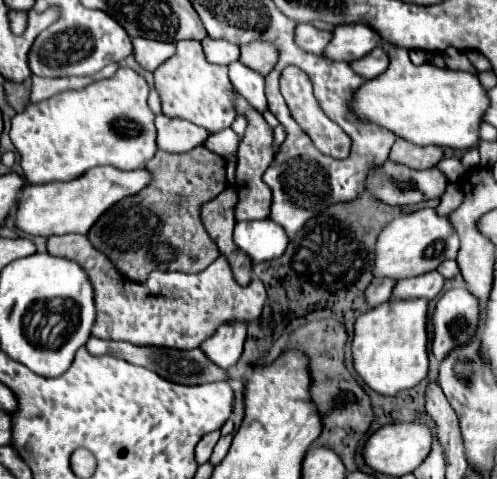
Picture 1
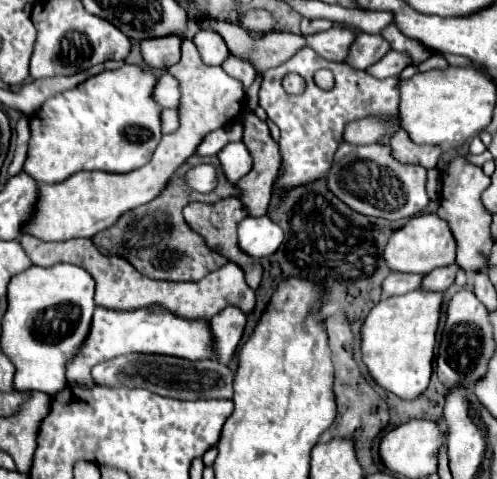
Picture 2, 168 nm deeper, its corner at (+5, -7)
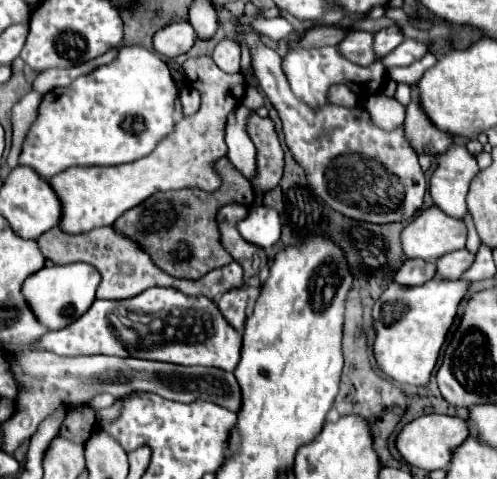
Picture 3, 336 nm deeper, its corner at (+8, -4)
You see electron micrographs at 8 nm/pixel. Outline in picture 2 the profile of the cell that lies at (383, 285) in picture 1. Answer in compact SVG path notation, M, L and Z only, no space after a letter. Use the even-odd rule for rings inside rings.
M391 272L387 280L383 282L383 294L385 296L397 296L407 294L413 290L419 290L423 282L423 274L409 274L409 272Z

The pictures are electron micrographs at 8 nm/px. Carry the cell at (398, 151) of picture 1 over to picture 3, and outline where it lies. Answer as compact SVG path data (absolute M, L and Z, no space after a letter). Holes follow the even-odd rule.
M416 97L410 101L406 109L406 121L404 121L404 137L412 145L416 153L426 153L430 157L436 157L444 153L452 145L452 137L448 133L438 131L422 113ZM446 141L446 147L444 147Z

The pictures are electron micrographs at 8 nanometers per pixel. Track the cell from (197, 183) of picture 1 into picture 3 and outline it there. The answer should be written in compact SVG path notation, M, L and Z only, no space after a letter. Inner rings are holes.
M226 157L216 161L214 169L218 171L222 185L220 189L206 193L202 189L180 189L180 191L164 191L154 193L144 203L128 209L114 225L116 233L128 235L128 239L136 241L152 261L172 277L182 279L200 279L208 271L224 267L232 263L230 253L220 245L220 233L216 227L216 211L228 203L240 203L252 207L254 189L248 179L244 179Z

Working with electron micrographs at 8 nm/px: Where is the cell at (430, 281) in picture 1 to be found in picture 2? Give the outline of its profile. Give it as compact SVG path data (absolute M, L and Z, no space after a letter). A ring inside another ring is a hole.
M449 264L449 266L443 266L443 268L435 268L431 270L425 280L423 280L423 288L421 290L429 290L429 292L445 292L453 280L455 280L455 274L459 272L461 268L457 264Z

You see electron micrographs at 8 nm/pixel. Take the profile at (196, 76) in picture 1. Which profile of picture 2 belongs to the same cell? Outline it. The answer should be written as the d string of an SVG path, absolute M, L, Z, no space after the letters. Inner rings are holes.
M183 40L181 46L181 60L179 64L173 64L169 68L169 72L179 80L181 84L181 104L179 104L179 112L181 112L181 126L173 132L163 136L163 140L159 142L157 150L153 152L153 158L133 170L133 172L125 172L125 174L107 174L107 172L77 172L71 178L59 182L59 184L47 184L39 188L39 212L35 212L35 220L31 220L31 228L27 228L27 234L45 240L45 242L59 242L59 240L71 240L71 238L93 238L97 232L107 230L109 226L113 226L117 222L117 218L127 212L133 210L141 204L147 204L151 198L159 196L161 190L167 186L167 182L171 180L171 176L175 174L175 170L189 158L195 154L197 146L201 144L201 140L211 132L221 128L223 124L235 120L241 112L243 112L243 104L245 102L245 90L243 84L235 78L231 78L229 74L223 72L221 66L209 66L201 60L195 44L191 40Z

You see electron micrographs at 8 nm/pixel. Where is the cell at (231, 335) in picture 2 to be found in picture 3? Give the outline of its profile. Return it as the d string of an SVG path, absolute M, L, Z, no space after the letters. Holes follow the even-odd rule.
M242 287L224 293L224 295L216 301L216 305L218 305L220 313L224 315L224 319L226 319L238 333L242 333L242 329L244 329L246 303L248 303L248 295L246 295L246 291L244 291Z

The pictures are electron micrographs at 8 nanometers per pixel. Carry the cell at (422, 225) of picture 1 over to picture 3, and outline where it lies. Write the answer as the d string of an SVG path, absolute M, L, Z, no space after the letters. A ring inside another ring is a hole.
M436 205L424 209L414 221L410 221L402 233L400 233L402 253L406 259L424 259L424 261L436 261L444 253L452 253L456 249L464 249L466 243L466 223L454 217L448 217L444 211L440 211Z

